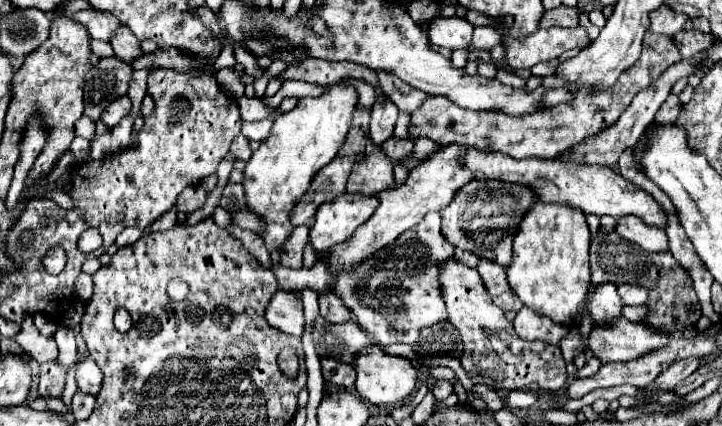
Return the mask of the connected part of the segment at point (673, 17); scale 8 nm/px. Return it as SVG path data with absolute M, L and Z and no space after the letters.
M662 5L650 13L650 31L664 33L664 35L676 35L678 31L684 29L686 21L688 17L672 11L668 5Z

